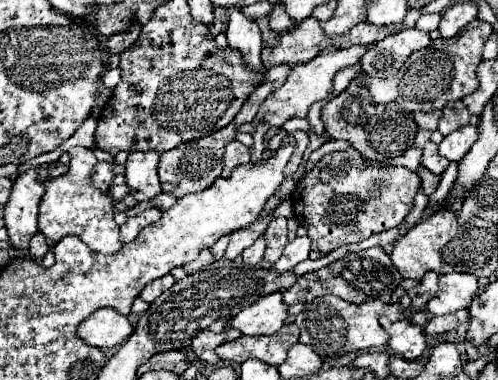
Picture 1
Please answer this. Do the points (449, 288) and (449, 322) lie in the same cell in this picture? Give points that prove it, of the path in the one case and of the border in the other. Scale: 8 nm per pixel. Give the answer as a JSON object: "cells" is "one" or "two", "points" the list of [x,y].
{"cells":"two","points":[[431,316],[447,315],[448,313],[454,313],[454,311],[459,311],[462,309],[468,310]]}

